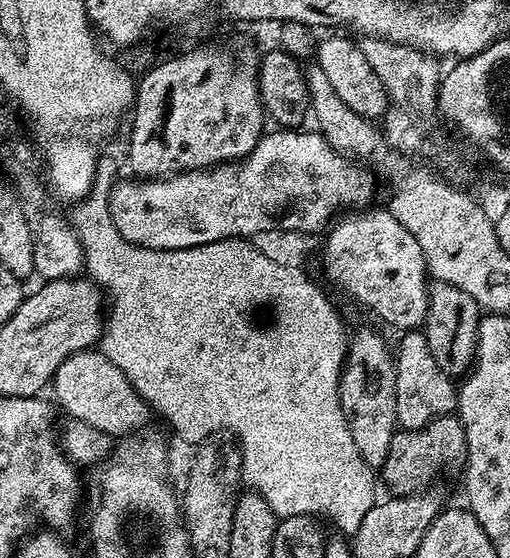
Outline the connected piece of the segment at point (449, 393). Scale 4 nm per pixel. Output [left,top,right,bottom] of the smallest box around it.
[395,331,457,429]

